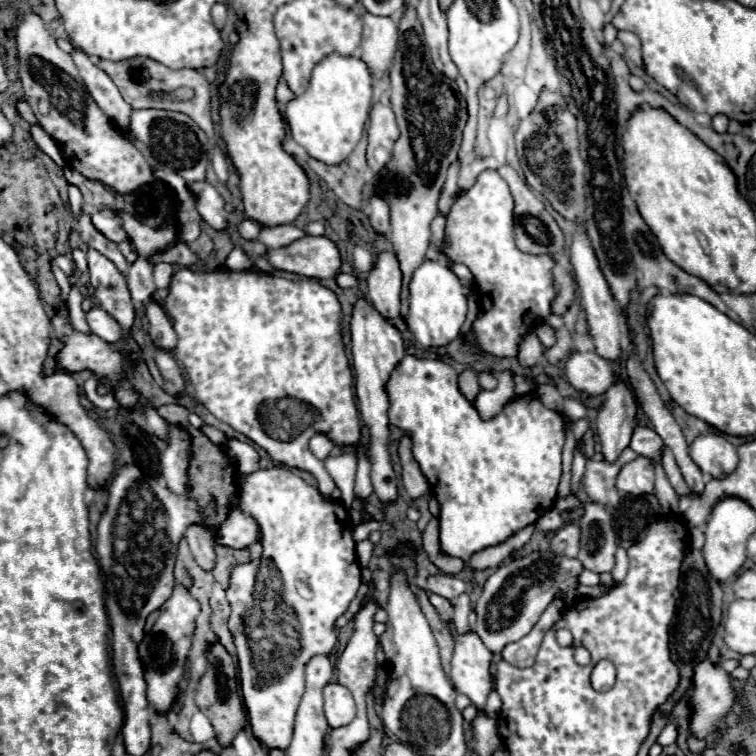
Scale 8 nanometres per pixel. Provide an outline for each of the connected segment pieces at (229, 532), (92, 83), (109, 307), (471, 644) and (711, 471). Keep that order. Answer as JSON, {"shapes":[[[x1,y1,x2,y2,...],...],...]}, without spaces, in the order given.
{"shapes":[[[231,502,227,506,225,522,219,524,215,532,215,544,241,550,257,542,259,536,261,536,259,522,249,512,241,510,237,502]],[[73,48,71,58,75,60,81,78,89,90,89,94,93,96,93,100,97,102,97,106,119,126,119,128,127,128,131,122,131,112,133,108,121,98,119,90,115,88,113,80,97,66,97,60,85,54,79,48]],[[93,248,87,250,87,262,91,286,95,288,99,304,121,324,125,338,129,338,135,310,123,274,115,268,115,264,111,264,111,260,107,260]],[[475,632,457,638,451,660,451,682,471,700,471,704,477,708,477,714,485,710,487,696,493,690,489,676,491,658,493,654,485,648]],[[705,434,695,438,695,442,689,446,689,454,701,472,713,478,729,476,739,462,737,448,719,434]]]}

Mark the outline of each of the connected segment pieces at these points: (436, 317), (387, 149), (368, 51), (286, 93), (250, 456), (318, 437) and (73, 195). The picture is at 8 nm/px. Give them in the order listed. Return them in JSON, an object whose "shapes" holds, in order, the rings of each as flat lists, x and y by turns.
{"shapes":[[[425,260,409,282,409,330,415,340,425,348,441,348,459,338,461,324,467,316,467,298,461,288,459,278,443,264]],[[373,104,369,122,369,144,367,144,367,166,377,172,389,160,393,144,399,138,399,128,395,124,395,114,389,104]],[[363,16,363,44,361,60,367,64,373,78,381,78,393,64,397,50,397,24,391,18]],[[279,78,279,82,277,82,277,104,283,104,283,108,285,108,287,100,291,100,291,98,295,98,295,94,287,88,285,80]],[[229,440,227,454,237,464,237,470,241,474,253,474,259,470,259,454,251,444,241,440]],[[315,434,311,440,309,440,309,448,311,450,333,450,333,442,325,436,325,434]],[[68,184,67,187,68,187,68,203,71,212,73,212,75,218,79,218,83,206,83,196,81,196,81,192,79,192,79,190,75,188,75,186,71,186,71,184]]]}

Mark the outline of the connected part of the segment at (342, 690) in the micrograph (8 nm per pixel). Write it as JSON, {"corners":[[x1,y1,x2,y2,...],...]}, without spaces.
{"corners":[[337,682,327,684,323,688,323,698,325,698,325,716,331,728,341,728,355,718,355,702,345,686]]}

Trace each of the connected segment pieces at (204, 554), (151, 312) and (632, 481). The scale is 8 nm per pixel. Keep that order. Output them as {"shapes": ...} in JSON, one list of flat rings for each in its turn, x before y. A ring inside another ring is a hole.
{"shapes":[[[193,524,185,532,185,538,189,542,189,548,191,548,197,564,203,570,213,570,215,568,215,544,213,544,213,538,209,536,209,532,205,528]],[[151,302,147,306,147,318,151,324,151,328,149,328,151,344,165,352,171,352,177,344,177,334,171,326,171,320,167,318,167,314,163,312,163,308,157,302]],[[635,458,633,462,627,462,619,476,617,476,617,490,639,496,653,492,655,486,655,468,649,458]]]}

